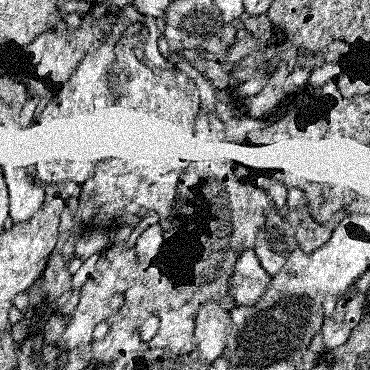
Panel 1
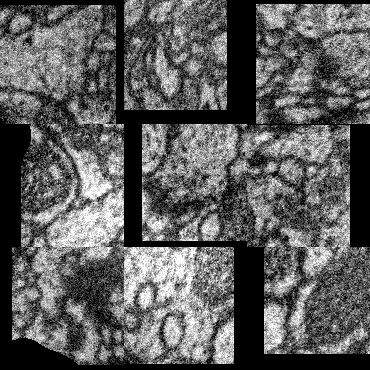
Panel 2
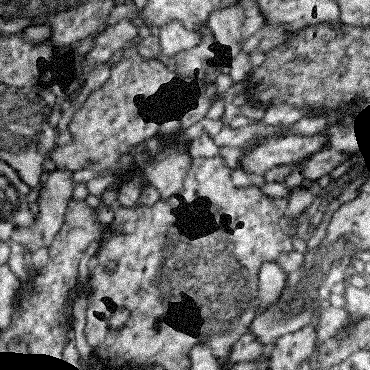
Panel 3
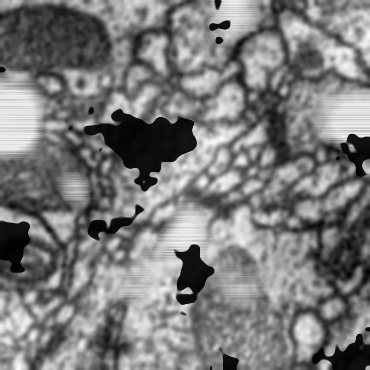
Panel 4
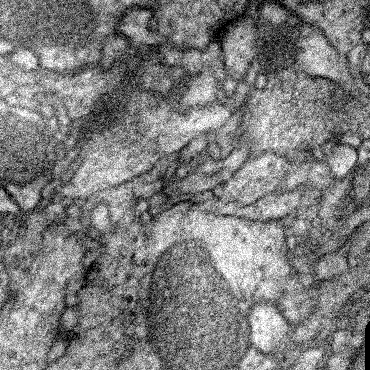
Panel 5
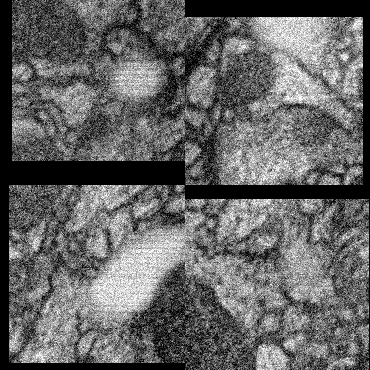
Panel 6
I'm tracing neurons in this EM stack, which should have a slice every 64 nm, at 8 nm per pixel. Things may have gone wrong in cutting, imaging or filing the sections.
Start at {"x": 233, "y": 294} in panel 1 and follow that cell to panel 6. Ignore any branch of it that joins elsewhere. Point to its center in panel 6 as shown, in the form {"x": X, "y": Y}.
{"x": 271, "y": 365}

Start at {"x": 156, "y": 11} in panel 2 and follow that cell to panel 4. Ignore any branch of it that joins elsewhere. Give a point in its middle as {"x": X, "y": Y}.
{"x": 208, "y": 82}

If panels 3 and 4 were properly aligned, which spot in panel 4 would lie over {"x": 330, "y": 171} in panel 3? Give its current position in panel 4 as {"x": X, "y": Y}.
{"x": 361, "y": 199}

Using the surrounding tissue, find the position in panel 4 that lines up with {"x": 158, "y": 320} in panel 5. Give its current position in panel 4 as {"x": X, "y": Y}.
{"x": 204, "y": 338}

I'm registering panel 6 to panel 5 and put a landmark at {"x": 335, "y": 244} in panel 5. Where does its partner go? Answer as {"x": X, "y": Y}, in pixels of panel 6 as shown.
{"x": 322, "y": 267}

